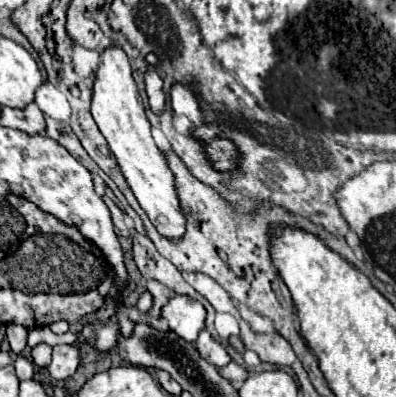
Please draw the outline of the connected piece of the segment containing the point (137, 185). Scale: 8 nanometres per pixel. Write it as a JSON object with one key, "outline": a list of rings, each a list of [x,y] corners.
{"outline":[[[106,48],[100,54],[100,68],[94,80],[92,116],[104,134],[110,152],[122,170],[122,176],[126,178],[142,210],[148,214],[150,222],[156,226],[160,236],[180,240],[184,236],[184,212],[180,210],[180,196],[176,194],[174,174],[166,156],[160,152],[152,138],[152,126],[146,118],[142,98],[138,96],[130,62],[120,48]]]}

